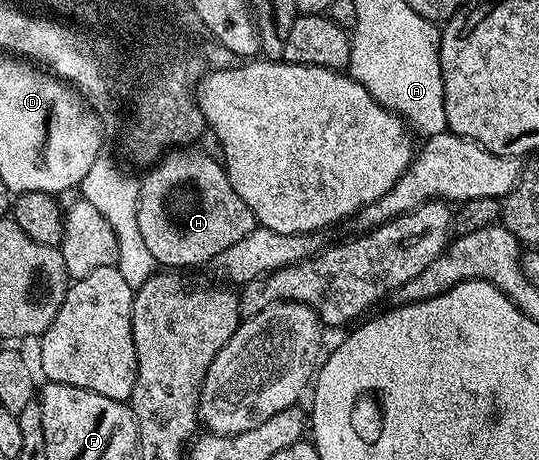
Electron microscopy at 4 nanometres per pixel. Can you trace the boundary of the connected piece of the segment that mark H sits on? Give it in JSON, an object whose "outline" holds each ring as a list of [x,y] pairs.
{"outline":[[[173,150],[161,156],[140,180],[138,230],[157,265],[168,270],[183,269],[183,264],[215,261],[234,242],[258,227],[256,216],[238,198],[219,159],[196,150]]]}

